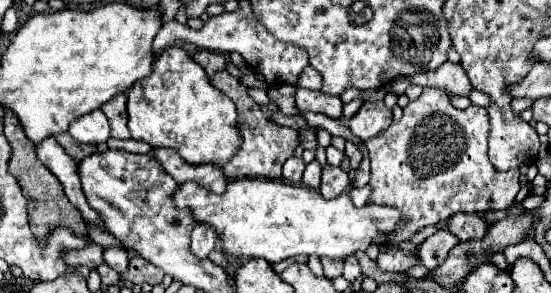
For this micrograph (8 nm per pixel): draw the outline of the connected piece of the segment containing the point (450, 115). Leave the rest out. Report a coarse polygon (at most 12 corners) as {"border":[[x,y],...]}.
{"border":[[424,88],[366,142],[376,204],[410,240],[504,210],[520,172],[488,160],[488,112]]}

